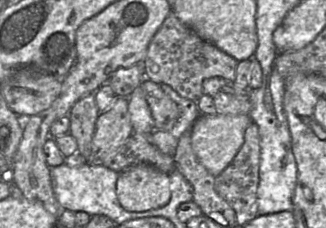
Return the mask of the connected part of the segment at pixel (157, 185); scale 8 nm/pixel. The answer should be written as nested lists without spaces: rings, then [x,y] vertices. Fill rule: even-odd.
[[[138,164],[118,175],[116,195],[128,212],[144,212],[165,206],[171,198],[170,174],[152,165]]]

